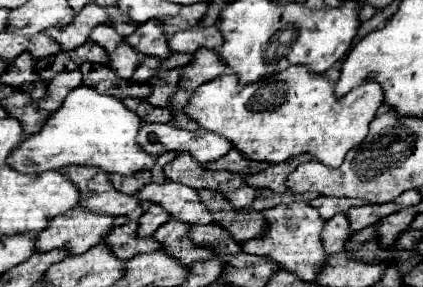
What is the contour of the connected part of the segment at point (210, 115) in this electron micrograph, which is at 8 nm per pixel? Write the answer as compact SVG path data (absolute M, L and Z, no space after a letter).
M293 64L293 66L289 66L289 68L287 68L285 72L281 72L281 74L267 76L267 78L263 78L263 80L259 80L259 82L245 84L245 86L241 86L237 74L225 74L225 76L221 76L221 78L211 80L211 82L205 82L203 86L199 86L199 88L193 92L189 104L185 106L185 112L187 112L193 120L197 120L201 128L205 128L205 130L209 130L209 132L215 132L215 134L221 134L221 136L229 138L229 140L235 144L235 148L241 150L241 152L243 152L247 158L251 158L251 160L259 160L259 162L275 162L275 164L277 164L277 162L285 162L285 160L289 160L289 158L293 158L293 156L297 156L297 154L301 154L301 152L309 152L309 154L315 156L315 160L319 160L319 162L323 162L325 166L331 166L331 168L333 168L333 166L341 166L345 154L347 154L353 146L359 146L359 144L365 140L369 122L375 118L379 106L383 104L383 98L385 98L385 96L383 96L381 84L379 84L379 82L373 82L373 80L365 80L365 82L359 84L355 90L351 90L351 92L347 92L345 96L337 98L337 96L335 96L335 82L331 82L325 74L313 74L313 72L307 70L307 66L297 66L297 64Z

